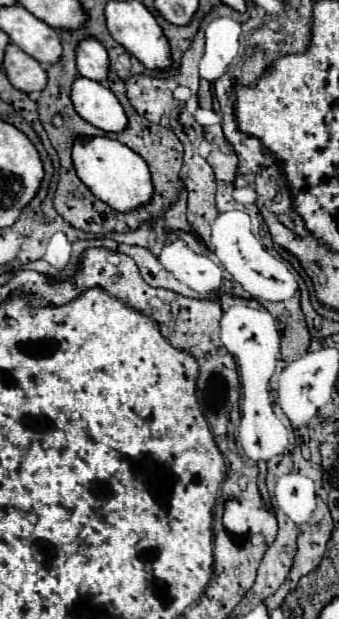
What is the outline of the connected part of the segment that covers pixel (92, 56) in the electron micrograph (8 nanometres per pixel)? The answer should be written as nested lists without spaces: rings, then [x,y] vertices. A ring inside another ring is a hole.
[[[98,40],[80,42],[76,48],[76,66],[80,76],[94,82],[106,82],[110,70],[110,58],[106,48]]]

